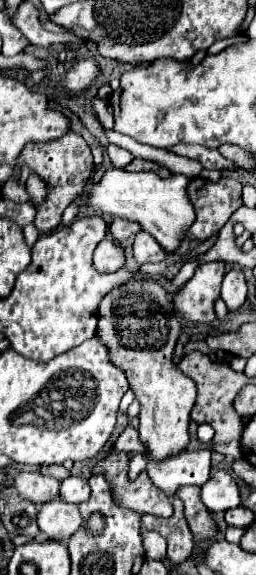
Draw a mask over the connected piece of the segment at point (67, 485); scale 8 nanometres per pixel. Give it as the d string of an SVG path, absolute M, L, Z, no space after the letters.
M69 476L61 482L61 492L59 492L59 498L65 500L65 502L73 502L73 504L81 504L89 498L91 490L89 490L89 484L87 480L79 478L79 476Z

